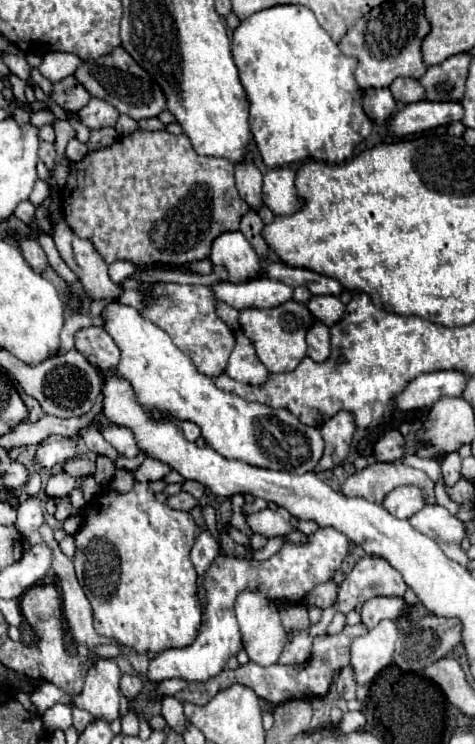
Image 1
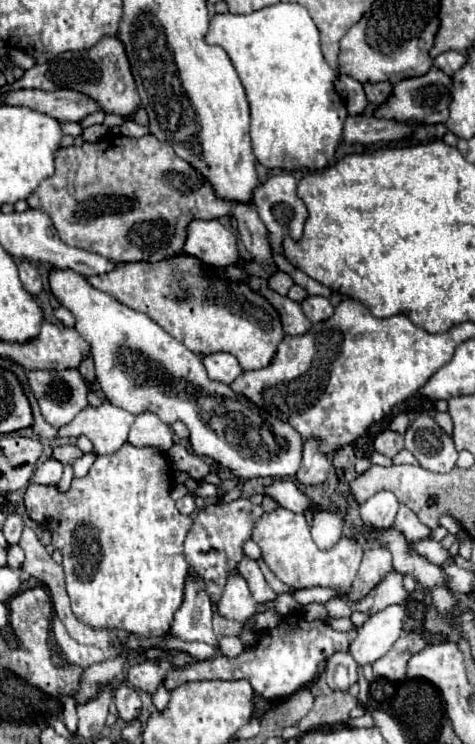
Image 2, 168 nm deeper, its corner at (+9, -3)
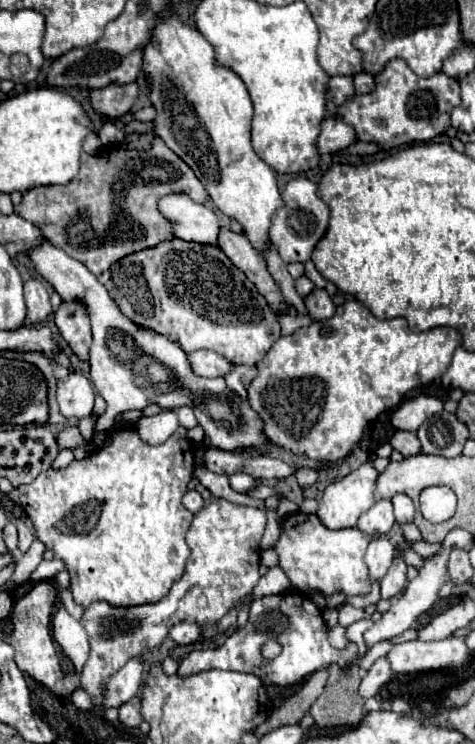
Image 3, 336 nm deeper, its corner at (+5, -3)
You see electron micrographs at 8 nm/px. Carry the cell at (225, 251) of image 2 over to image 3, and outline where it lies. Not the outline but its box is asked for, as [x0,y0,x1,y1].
[159,195,221,245]

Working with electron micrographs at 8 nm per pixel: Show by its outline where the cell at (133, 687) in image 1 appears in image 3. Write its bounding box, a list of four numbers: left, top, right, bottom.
[119,697,143,727]

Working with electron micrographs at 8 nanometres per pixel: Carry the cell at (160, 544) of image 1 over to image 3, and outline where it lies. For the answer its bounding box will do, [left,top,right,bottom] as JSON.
[17,427,195,607]

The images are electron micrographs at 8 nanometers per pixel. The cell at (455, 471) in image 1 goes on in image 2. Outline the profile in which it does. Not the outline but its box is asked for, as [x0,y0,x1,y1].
[405,413,459,473]

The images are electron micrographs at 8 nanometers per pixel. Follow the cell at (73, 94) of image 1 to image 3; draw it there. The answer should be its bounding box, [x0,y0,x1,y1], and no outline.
[89,83,139,117]

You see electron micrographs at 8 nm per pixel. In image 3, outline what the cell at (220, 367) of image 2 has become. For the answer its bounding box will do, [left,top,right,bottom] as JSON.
[189,349,233,377]

